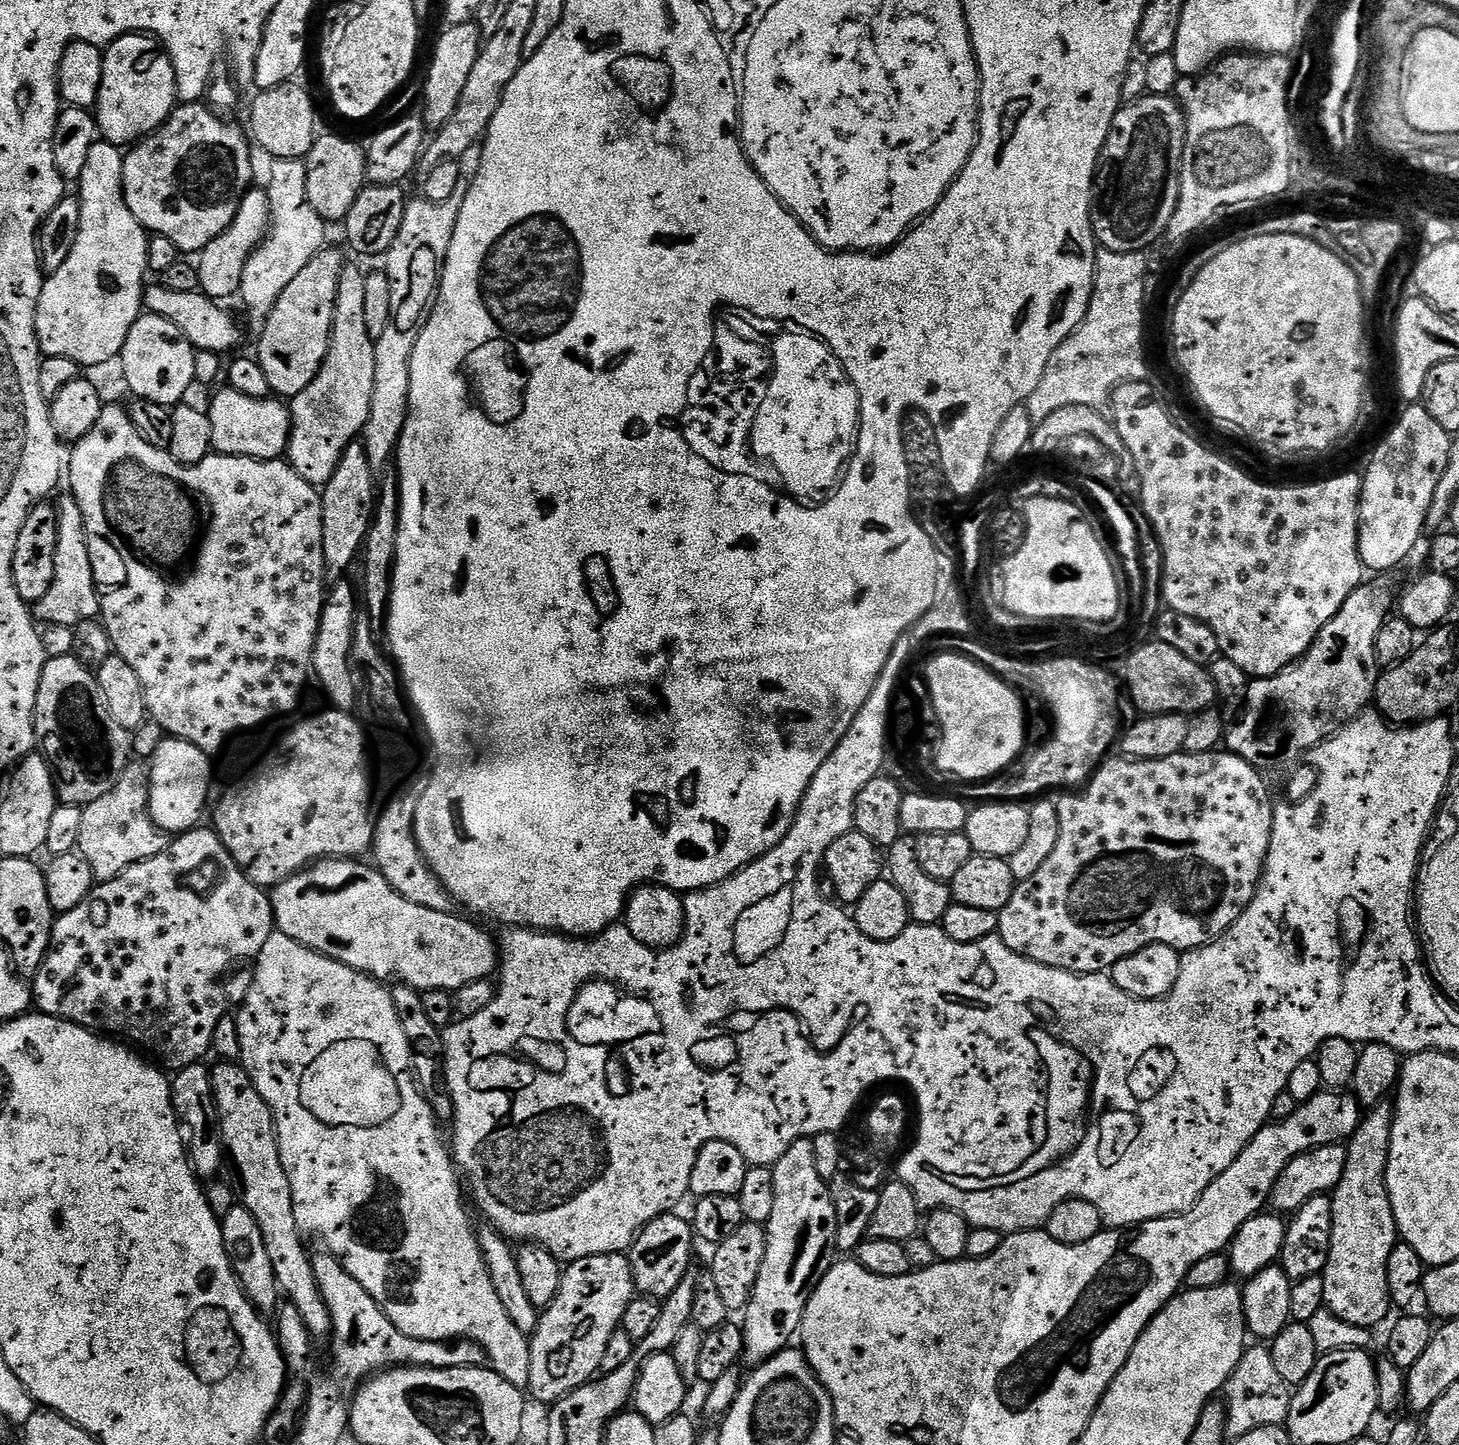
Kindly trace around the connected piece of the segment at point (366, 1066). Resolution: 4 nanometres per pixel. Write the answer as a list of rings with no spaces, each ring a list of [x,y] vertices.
[[[273,931],[272,936],[266,938],[266,946],[262,946],[262,954],[256,959],[252,985],[244,1003],[239,1005],[235,1017],[240,1043],[239,1063],[248,1071],[258,1094],[272,1111],[276,1123],[276,1141],[280,1147],[280,1161],[286,1178],[290,1178],[290,1194],[294,1198],[294,1222],[298,1222],[301,1236],[317,1236],[324,1243],[321,1245],[327,1252],[338,1257],[345,1270],[354,1274],[358,1282],[362,1282],[370,1298],[378,1302],[378,1306],[387,1314],[390,1322],[394,1322],[394,1326],[402,1330],[402,1334],[419,1340],[463,1338],[473,1341],[483,1348],[487,1363],[501,1378],[511,1382],[515,1388],[527,1389],[530,1378],[529,1337],[524,1336],[522,1330],[514,1326],[514,1322],[510,1322],[510,1314],[502,1310],[502,1302],[495,1293],[494,1283],[480,1252],[474,1225],[472,1226],[464,1213],[460,1184],[456,1181],[456,1172],[452,1169],[448,1148],[440,1137],[441,1125],[412,1075],[412,1051],[406,1042],[406,1034],[402,1034],[402,1022],[398,1022],[391,991],[374,977],[318,954],[294,942],[294,938],[286,938],[286,934]]]

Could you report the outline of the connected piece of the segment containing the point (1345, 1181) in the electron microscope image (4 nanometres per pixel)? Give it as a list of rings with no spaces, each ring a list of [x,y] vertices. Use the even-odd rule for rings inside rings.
[[[1383,1102],[1375,1108],[1363,1113],[1360,1125],[1346,1142],[1346,1170],[1342,1170],[1342,1178],[1338,1186],[1332,1189],[1332,1245],[1326,1258],[1323,1270],[1324,1307],[1333,1312],[1342,1322],[1350,1322],[1354,1326],[1375,1329],[1375,1324],[1387,1321],[1388,1308],[1393,1307],[1386,1282],[1386,1262],[1390,1262],[1390,1254],[1398,1242],[1394,1210],[1390,1206],[1388,1187],[1386,1186],[1386,1162],[1390,1154],[1390,1138],[1392,1137],[1393,1105]]]

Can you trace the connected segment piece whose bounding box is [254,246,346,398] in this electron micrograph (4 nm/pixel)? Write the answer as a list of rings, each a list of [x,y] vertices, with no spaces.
[[[321,248],[309,264],[282,290],[274,310],[270,310],[264,329],[258,333],[260,345],[254,351],[255,359],[266,374],[272,392],[280,398],[291,398],[302,394],[310,382],[322,370],[328,347],[332,341],[332,323],[338,298],[338,282],[346,267],[344,256],[336,248]]]

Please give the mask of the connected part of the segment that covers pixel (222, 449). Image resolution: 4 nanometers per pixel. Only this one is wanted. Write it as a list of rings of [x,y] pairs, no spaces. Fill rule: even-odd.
[[[227,386],[221,388],[221,392],[209,404],[206,404],[206,411],[210,418],[210,434],[212,435],[213,449],[221,456],[245,456],[255,460],[281,459],[287,453],[288,435],[292,429],[289,405],[280,398],[259,400],[258,398],[250,398],[246,394],[242,394],[236,388]]]

